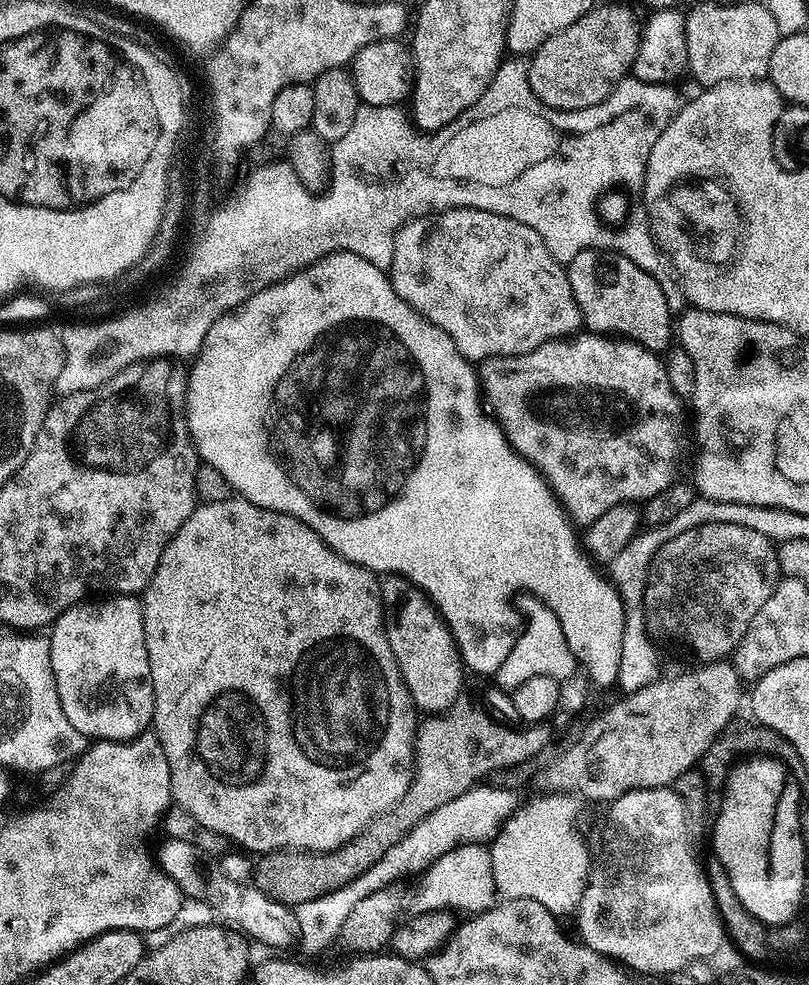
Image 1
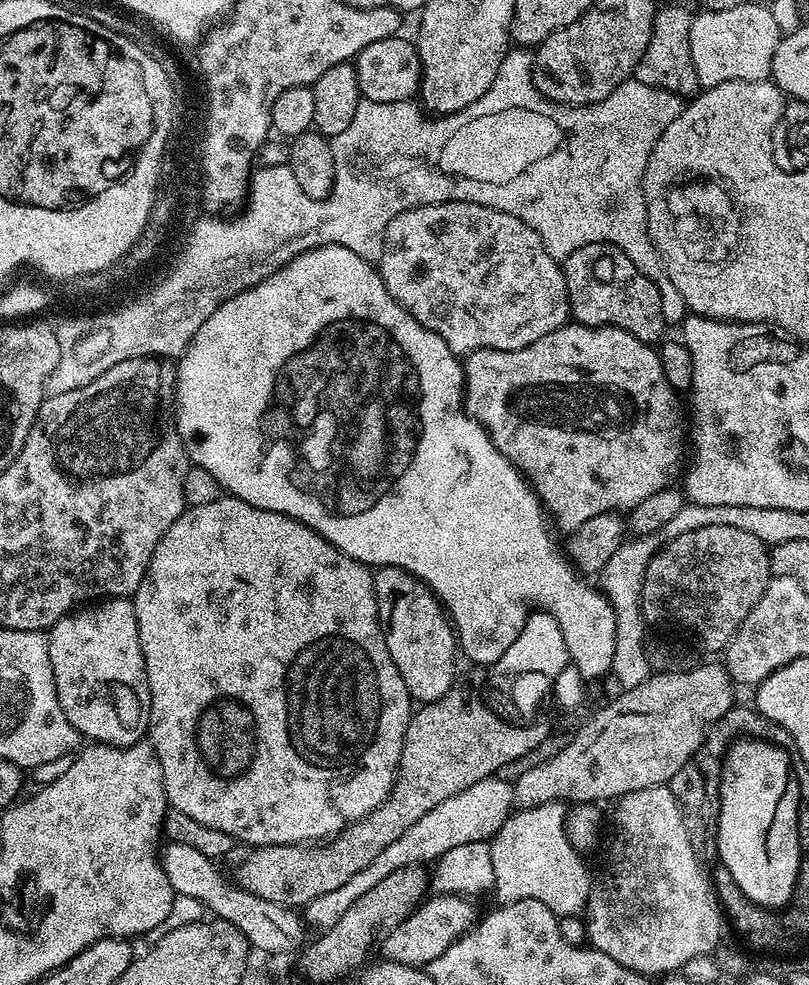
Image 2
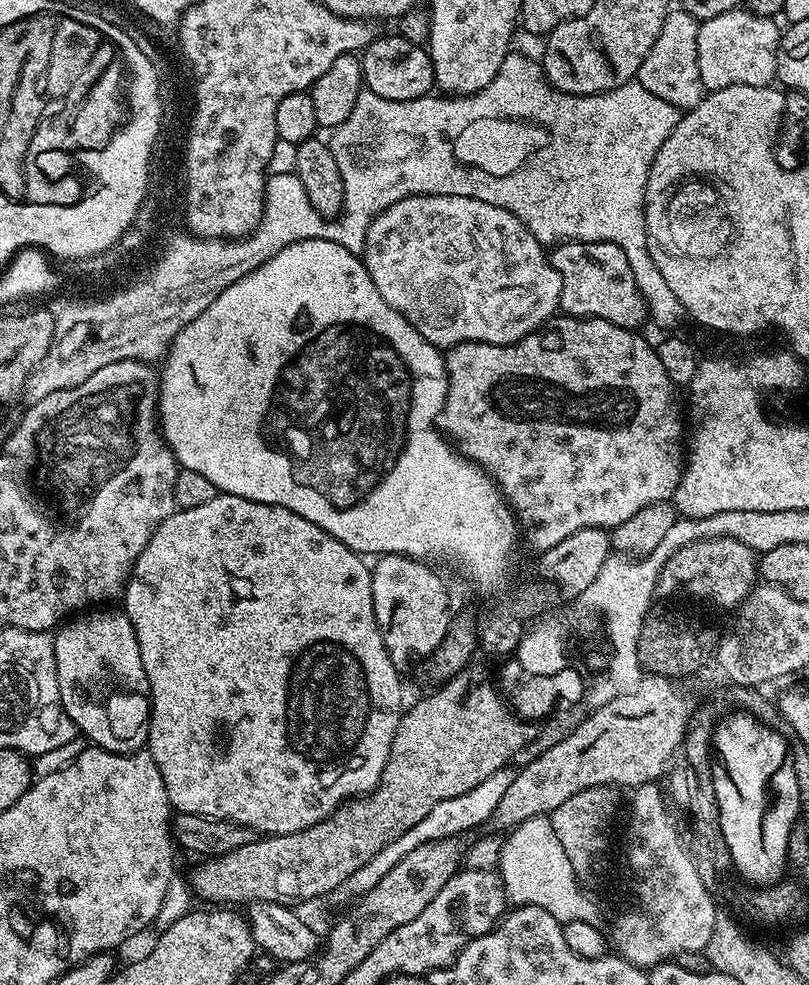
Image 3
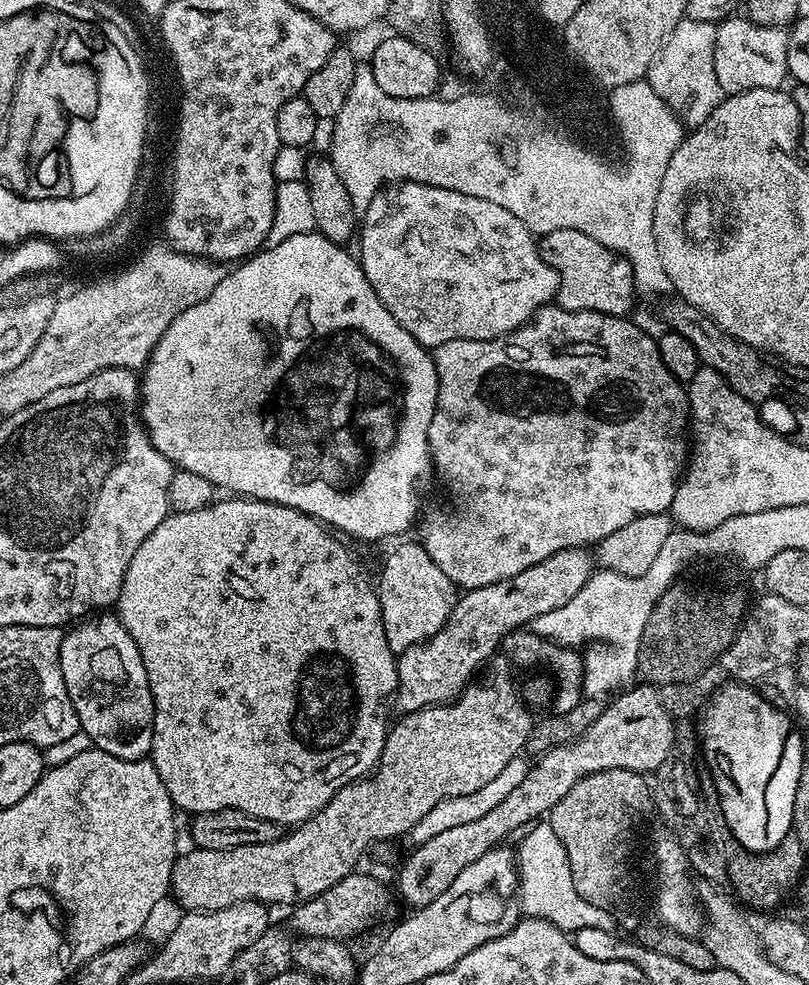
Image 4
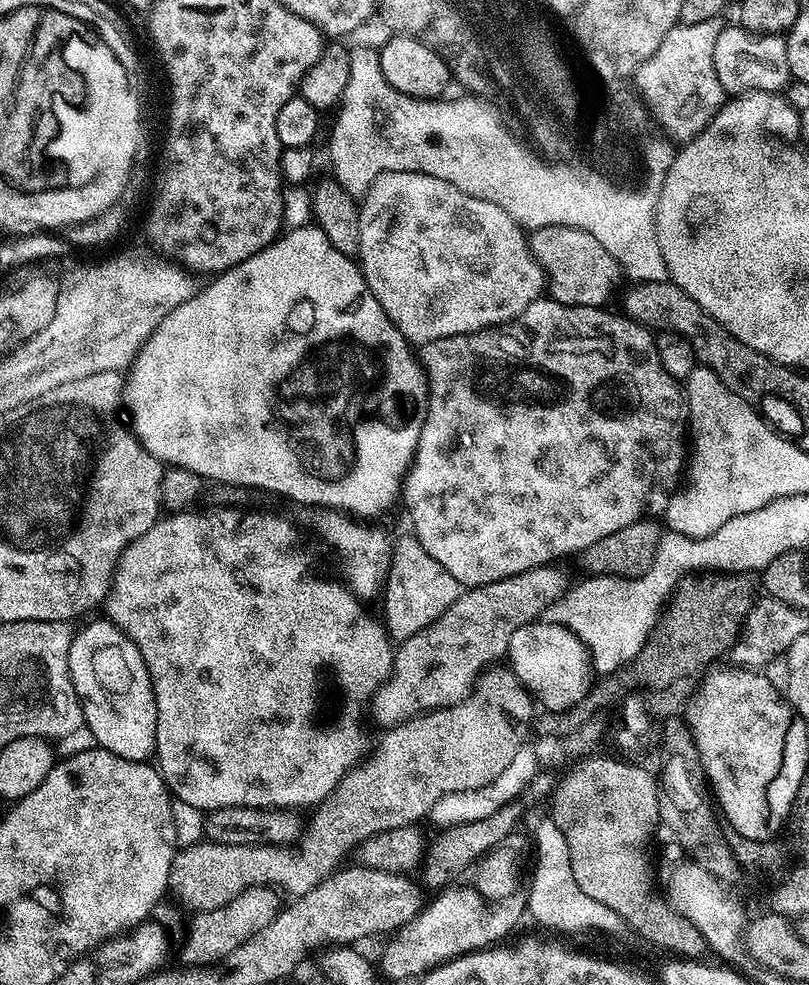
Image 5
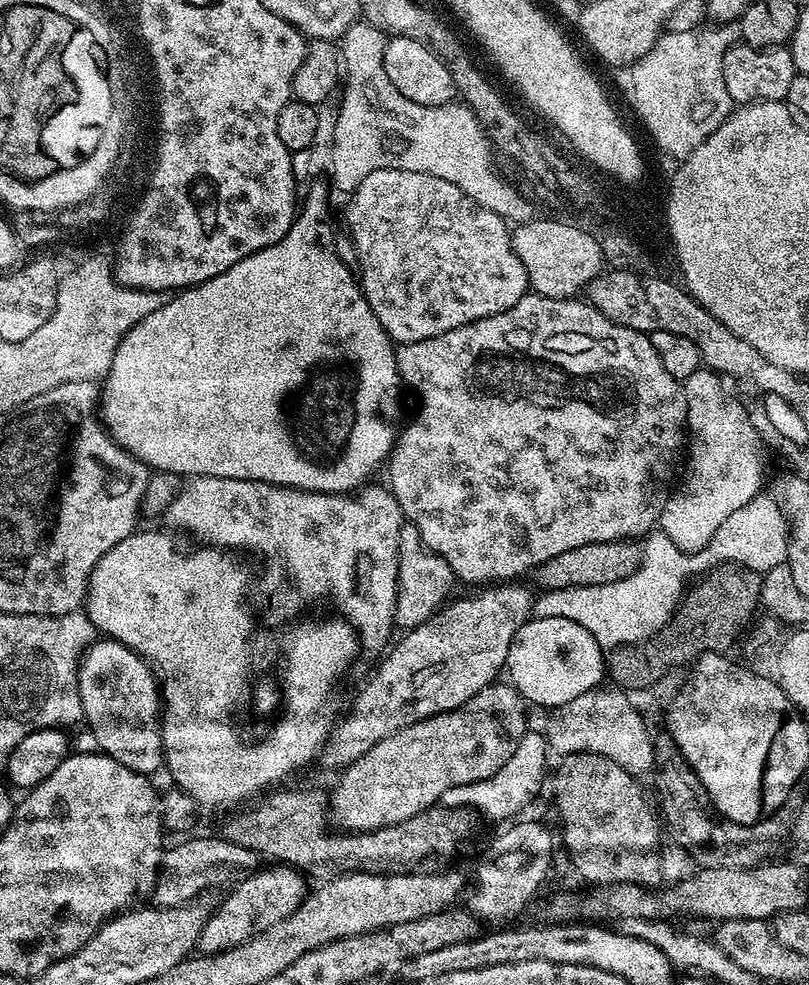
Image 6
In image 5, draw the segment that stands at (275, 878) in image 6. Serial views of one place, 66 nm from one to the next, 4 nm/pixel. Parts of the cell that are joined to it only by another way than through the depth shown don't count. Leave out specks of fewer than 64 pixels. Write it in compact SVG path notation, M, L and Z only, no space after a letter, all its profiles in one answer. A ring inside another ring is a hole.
M271 886L247 888L234 902L218 906L218 910L197 912L191 917L192 925L188 928L188 937L184 940L184 960L188 966L216 966L226 959L242 942L246 942L262 926L266 926L282 907L281 893Z

